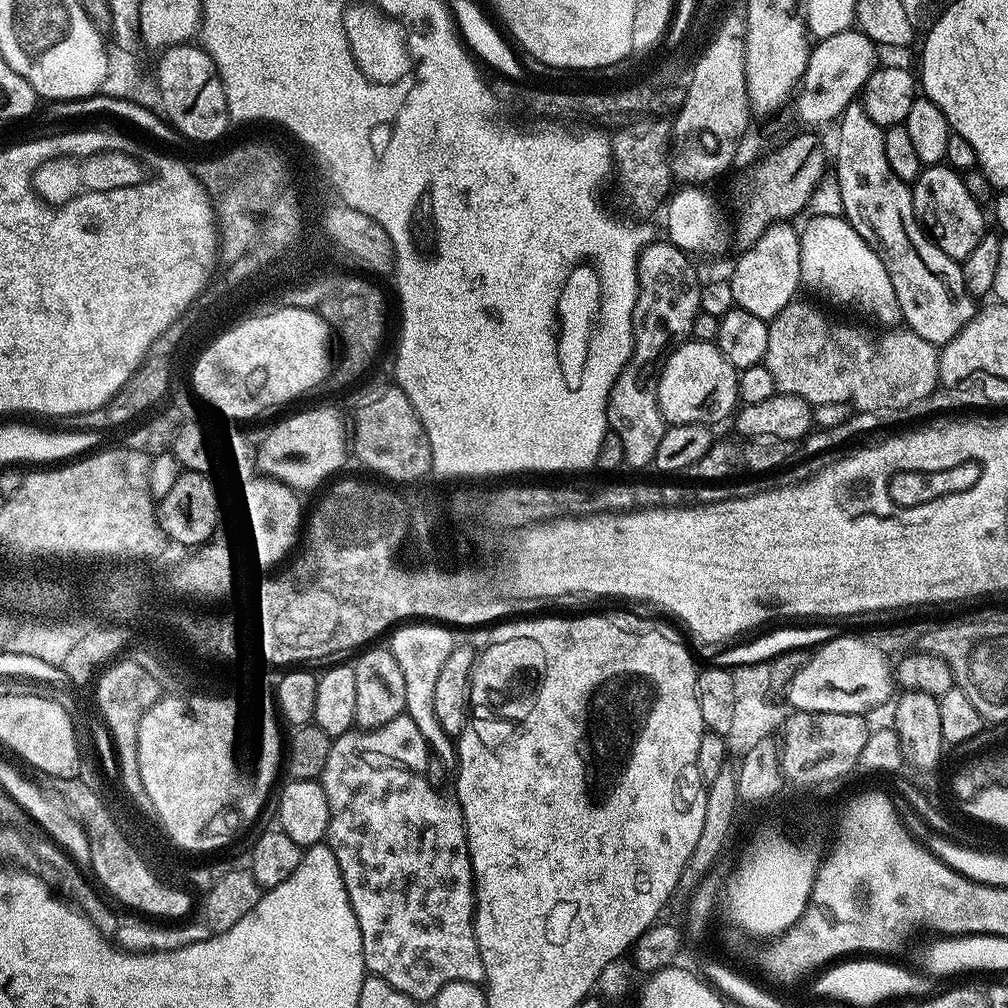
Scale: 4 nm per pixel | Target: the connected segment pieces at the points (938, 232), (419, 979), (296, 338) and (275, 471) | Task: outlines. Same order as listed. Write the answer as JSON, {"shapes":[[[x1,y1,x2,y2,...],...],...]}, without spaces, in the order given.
{"shapes":[[[947,163,933,164,921,171,920,177,911,185,911,190,912,205,917,214,924,212,924,196,928,196,926,231,931,236,932,241,952,260,964,261,970,254,970,250,974,250,974,246,978,246,980,239,986,235,986,228,984,228,985,209,978,202,974,202,974,198,970,198,970,190,966,190,963,175,957,172,955,168,949,168]],[[402,715,386,722,377,728,367,730,349,730,332,740,329,758,322,775,324,793,328,799,328,831,326,843,338,858,338,866,342,870,344,889,348,901,352,903,354,914,358,918,358,926,362,934,362,950,364,951,364,967,371,975,382,978,394,986,394,990,402,990,402,994,417,1002,435,1001,438,990,455,980,483,985,484,963,480,957,480,947,476,941,476,925,474,923,474,885,472,883,472,860,468,857,468,838,464,827,464,815,460,805,451,795,443,796,437,785,428,781,428,765,430,749,426,738,422,738,422,730,414,726,414,718]],[[279,306,265,316,252,314,244,328,235,328,232,336,222,336,220,344,208,344,196,360,191,391,232,420,252,420,262,415,264,408,288,404,323,380,325,383,330,376,330,329,319,311,309,308]],[[308,408,280,420,268,432,264,444,259,445,259,471,265,477,281,480,293,490,316,488,331,472,336,472,350,456,350,432,344,429,344,420,332,408]]]}

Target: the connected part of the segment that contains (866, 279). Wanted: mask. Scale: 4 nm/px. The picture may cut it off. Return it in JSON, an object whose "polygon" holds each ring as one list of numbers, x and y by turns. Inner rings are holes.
{"polygon":[[814,216,807,222,805,228,799,229,801,281,825,292,836,304,851,306,854,298,860,297,877,321,885,320,888,323,885,325,895,325,900,307,894,286,890,286,890,274,886,274,886,266,882,266,878,254,870,250,858,230,851,228,843,216]]}

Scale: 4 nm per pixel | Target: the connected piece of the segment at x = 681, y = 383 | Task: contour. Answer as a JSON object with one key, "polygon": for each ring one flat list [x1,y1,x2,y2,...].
{"polygon":[[689,338,683,344,675,345,667,353,663,364,659,369,658,406,664,416,665,425,716,426,719,420,726,419,728,415,729,419,733,415,738,404,736,394,738,372,730,362,726,362,726,358,715,343]]}

